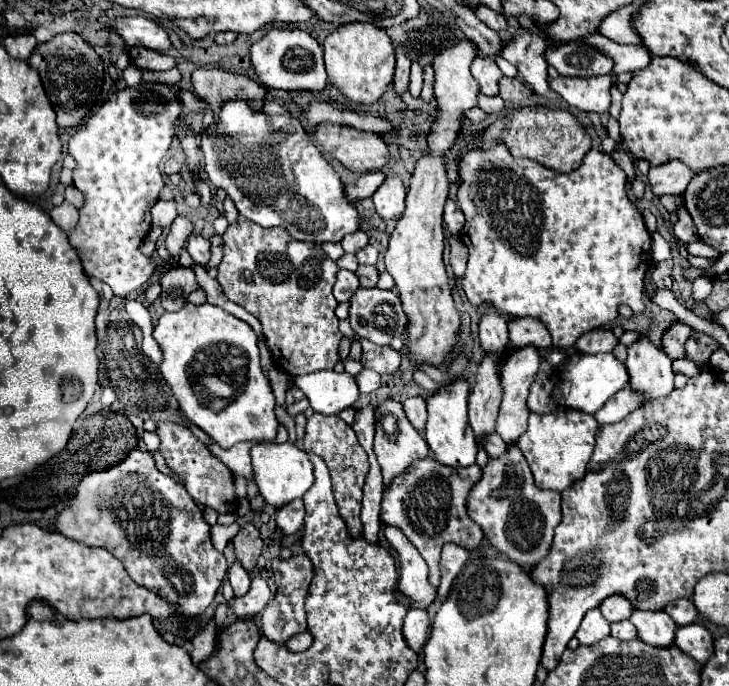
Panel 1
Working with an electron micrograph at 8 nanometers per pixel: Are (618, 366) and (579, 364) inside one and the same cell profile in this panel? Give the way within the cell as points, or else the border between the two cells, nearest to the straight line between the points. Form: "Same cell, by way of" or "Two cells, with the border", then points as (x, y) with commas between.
Same cell, by way of (599, 373)

